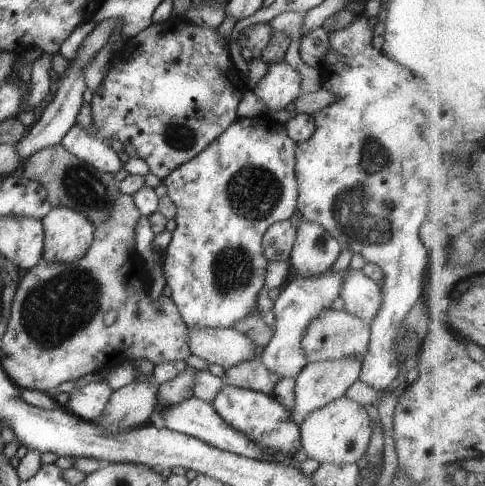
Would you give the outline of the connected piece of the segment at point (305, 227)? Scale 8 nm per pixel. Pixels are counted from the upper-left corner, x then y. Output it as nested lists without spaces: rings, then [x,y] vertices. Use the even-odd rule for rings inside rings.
[[[299,220],[288,259],[293,273],[317,275],[328,268],[341,250],[335,238],[319,224]]]

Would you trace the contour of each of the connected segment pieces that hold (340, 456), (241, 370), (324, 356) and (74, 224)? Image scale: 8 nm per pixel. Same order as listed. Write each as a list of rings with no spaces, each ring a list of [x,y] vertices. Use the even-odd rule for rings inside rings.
[[[339,396],[336,400],[323,404],[322,408],[309,412],[305,420],[299,424],[300,448],[307,459],[317,461],[319,465],[357,463],[365,454],[373,432],[369,415],[364,406],[349,400],[347,396]]]
[[[255,359],[235,362],[229,368],[225,368],[222,381],[231,387],[248,389],[265,395],[272,395],[276,384],[275,376]]]
[[[334,306],[329,310],[323,310],[313,321],[310,321],[306,332],[301,334],[299,348],[301,348],[303,358],[305,358],[307,364],[316,361],[347,358],[347,356],[362,358],[367,351],[369,334],[369,323],[348,314],[339,306]]]
[[[61,206],[52,207],[41,223],[44,236],[41,258],[45,263],[70,263],[87,252],[94,226],[83,214]]]

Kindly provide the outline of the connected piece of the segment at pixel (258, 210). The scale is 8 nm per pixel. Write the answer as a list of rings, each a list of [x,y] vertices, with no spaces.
[[[262,114],[254,118],[239,118],[226,129],[221,132],[200,154],[193,156],[191,160],[181,164],[175,168],[166,178],[163,178],[162,184],[167,189],[166,196],[175,206],[175,230],[171,234],[171,239],[162,256],[161,270],[163,270],[163,278],[166,286],[171,289],[171,302],[175,304],[175,308],[179,312],[183,323],[187,327],[193,329],[209,329],[209,328],[230,328],[233,327],[239,320],[246,318],[253,313],[256,308],[256,299],[260,289],[264,286],[264,277],[266,276],[267,260],[263,257],[261,249],[261,240],[266,229],[276,221],[289,219],[296,209],[297,184],[294,178],[294,147],[293,143],[286,135],[285,128],[282,124],[272,121]]]

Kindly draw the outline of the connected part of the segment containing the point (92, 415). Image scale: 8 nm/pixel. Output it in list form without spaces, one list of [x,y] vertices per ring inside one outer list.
[[[90,382],[72,390],[63,408],[80,419],[96,422],[111,394],[105,383]]]

